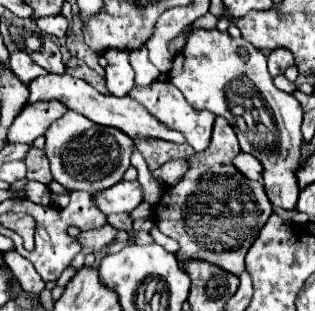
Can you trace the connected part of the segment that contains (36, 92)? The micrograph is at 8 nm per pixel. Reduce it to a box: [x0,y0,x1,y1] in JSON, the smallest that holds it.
[27,74,185,142]

